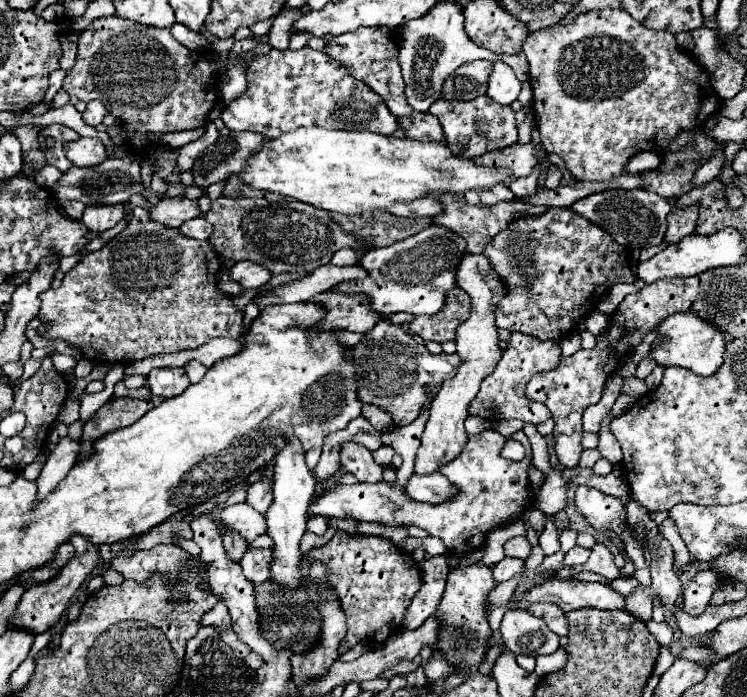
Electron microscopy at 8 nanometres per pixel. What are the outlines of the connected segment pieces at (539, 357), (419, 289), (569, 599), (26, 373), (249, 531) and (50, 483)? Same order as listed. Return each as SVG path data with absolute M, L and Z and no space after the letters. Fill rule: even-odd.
M512 333L512 339L502 353L502 359L494 367L494 371L482 381L480 393L470 405L470 415L484 417L488 421L498 421L498 419L520 419L524 423L542 423L550 419L550 411L542 407L542 403L536 403L524 395L524 389L528 381L540 373L540 371L550 371L552 367L558 367L562 359L560 345L556 341L540 341L534 335L524 335L524 333Z
M430 225L424 231L390 247L366 251L360 263L370 271L370 275L362 281L340 283L334 289L368 295L374 311L386 317L398 311L412 315L434 315L444 307L446 293L458 287L456 271L464 255L468 255L468 251L466 241L460 235L456 235L448 227Z
M548 579L542 585L532 587L522 601L516 605L518 609L526 609L526 603L544 601L544 603L558 603L564 611L574 611L582 607L594 607L594 609L626 609L626 597L612 591L612 587L602 583L588 583L588 581L560 581L560 579Z
M30 358L23 364L23 375L16 381L13 382L13 388L16 388L24 380L29 379L36 371L40 368L42 359Z
M248 503L224 507L220 511L220 523L230 531L240 533L246 541L254 541L266 531L266 519L258 515L258 511L254 511Z
M64 437L56 445L56 449L48 455L44 469L40 471L40 477L36 479L38 501L46 499L56 489L56 485L68 475L68 471L74 467L74 455L78 455L78 441Z

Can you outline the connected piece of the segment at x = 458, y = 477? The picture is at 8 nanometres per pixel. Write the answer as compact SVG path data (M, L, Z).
M486 429L478 435L470 435L462 453L440 467L440 473L448 477L450 483L458 489L458 493L454 493L444 503L432 505L432 503L414 501L398 483L380 481L380 483L338 485L334 487L334 491L326 491L322 499L316 499L310 505L308 513L324 515L324 517L350 517L356 521L382 523L388 527L414 525L428 531L432 537L442 539L446 543L448 555L454 555L454 557L470 555L482 549L492 529L510 525L522 513L534 509L534 491L528 479L528 471L532 467L530 441L524 435L524 431L516 431L512 437L520 441L526 449L526 457L522 461L504 459L500 455L506 443L506 437L500 435L498 431Z

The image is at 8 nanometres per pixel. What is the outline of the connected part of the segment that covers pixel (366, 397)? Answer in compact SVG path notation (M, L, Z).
M382 319L364 341L352 349L352 357L358 371L358 397L364 403L378 405L380 409L394 415L394 421L400 425L412 423L422 405L430 403L440 391L444 379L454 375L458 365L458 355L432 355L424 345L418 345L402 327L390 325Z

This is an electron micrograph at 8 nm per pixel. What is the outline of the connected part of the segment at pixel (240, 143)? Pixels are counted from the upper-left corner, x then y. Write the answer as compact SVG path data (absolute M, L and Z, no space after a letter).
M230 131L228 135L220 135L218 141L194 161L194 183L208 187L240 173L248 159L254 157L266 141L264 135L254 131Z

